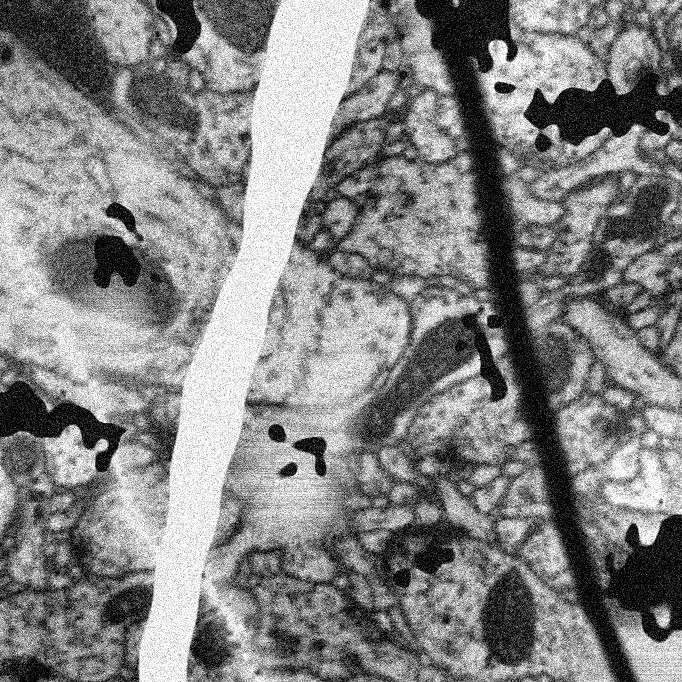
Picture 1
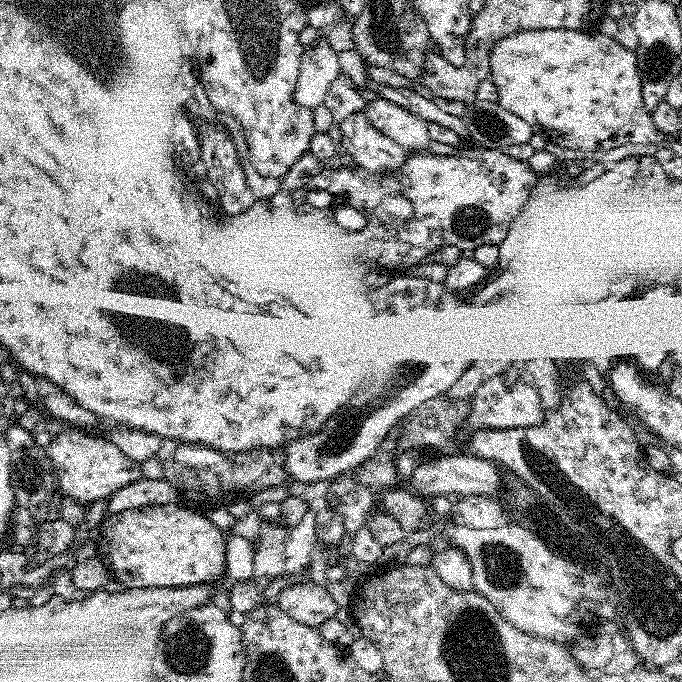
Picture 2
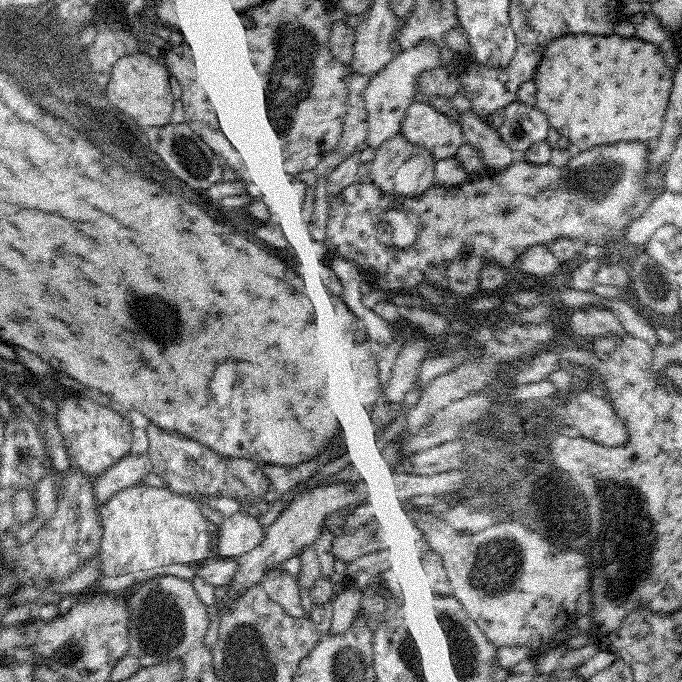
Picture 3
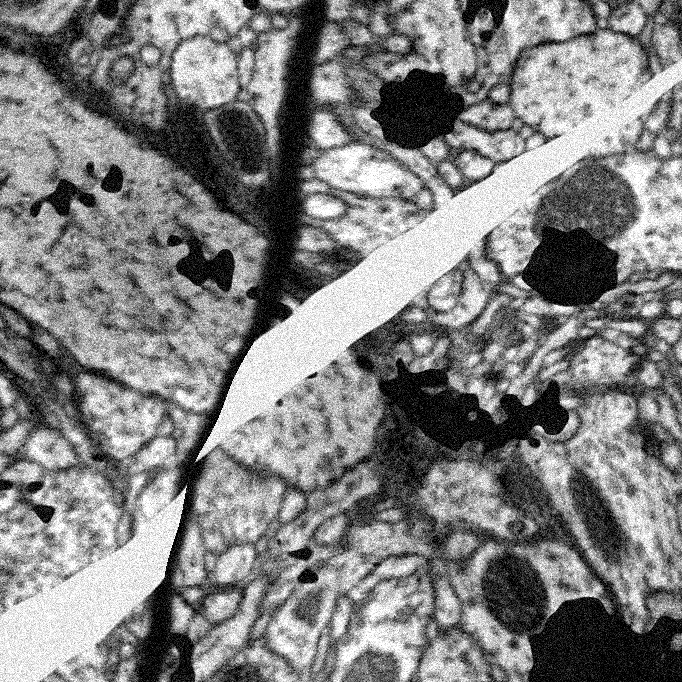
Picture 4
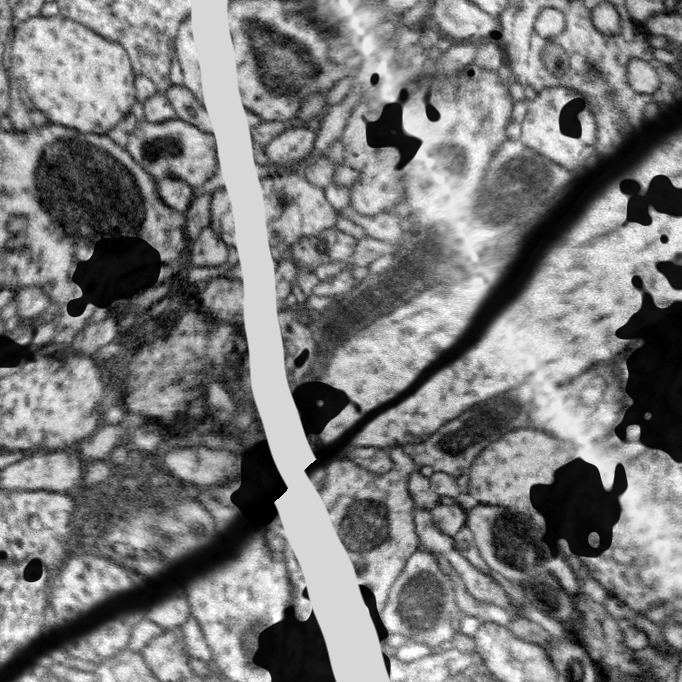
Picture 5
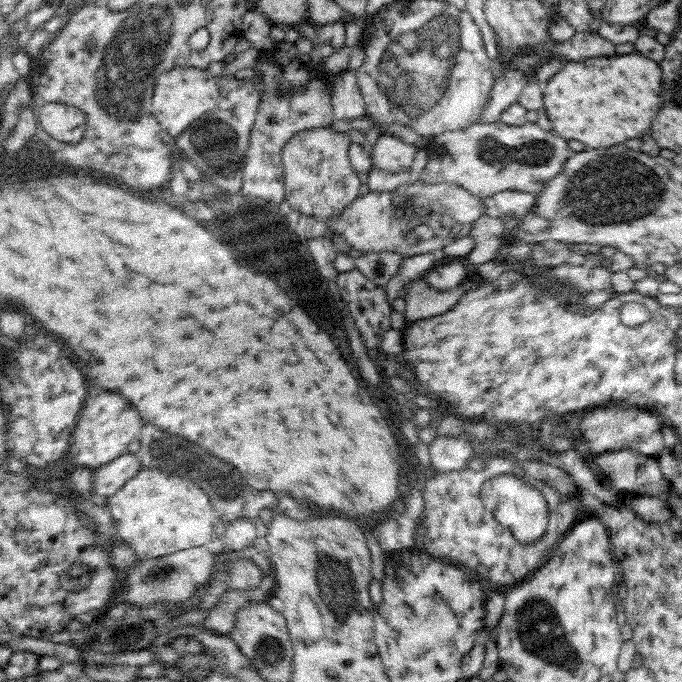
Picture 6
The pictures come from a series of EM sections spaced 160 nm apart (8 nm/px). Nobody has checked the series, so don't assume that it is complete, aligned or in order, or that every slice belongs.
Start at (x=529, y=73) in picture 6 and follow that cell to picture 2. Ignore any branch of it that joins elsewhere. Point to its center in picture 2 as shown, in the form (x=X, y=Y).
(x=532, y=0)

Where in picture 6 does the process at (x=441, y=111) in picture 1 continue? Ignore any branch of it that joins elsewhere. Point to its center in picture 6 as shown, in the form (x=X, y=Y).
(x=387, y=152)

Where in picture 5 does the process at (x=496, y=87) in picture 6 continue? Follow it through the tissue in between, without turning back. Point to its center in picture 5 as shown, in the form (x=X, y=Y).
(x=186, y=106)

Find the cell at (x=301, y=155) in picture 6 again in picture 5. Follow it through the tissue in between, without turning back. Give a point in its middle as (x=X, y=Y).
(x=376, y=189)

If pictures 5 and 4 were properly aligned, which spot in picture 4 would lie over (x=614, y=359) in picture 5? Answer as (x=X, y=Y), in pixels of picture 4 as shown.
(x=94, y=364)

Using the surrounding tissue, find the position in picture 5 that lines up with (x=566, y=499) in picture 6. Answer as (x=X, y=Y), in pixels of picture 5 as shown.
(x=89, y=533)

